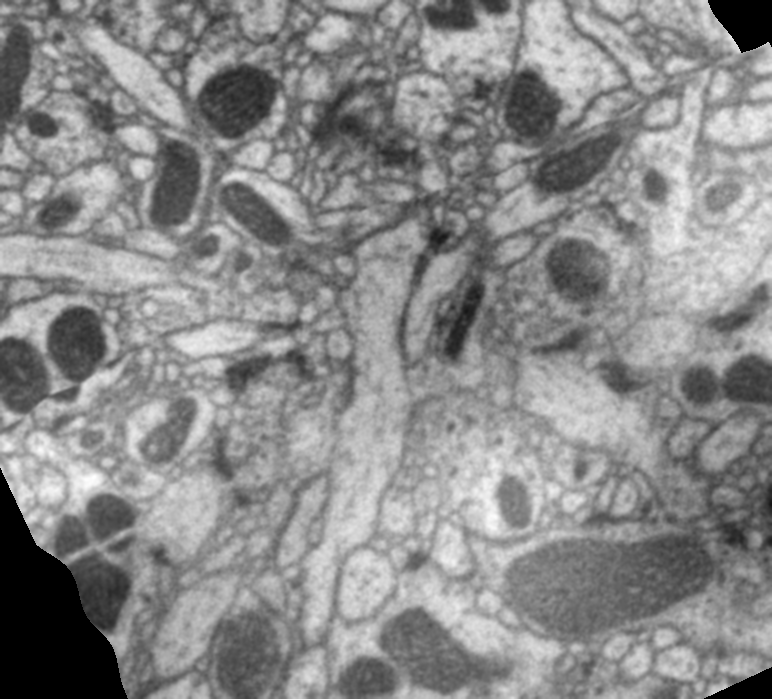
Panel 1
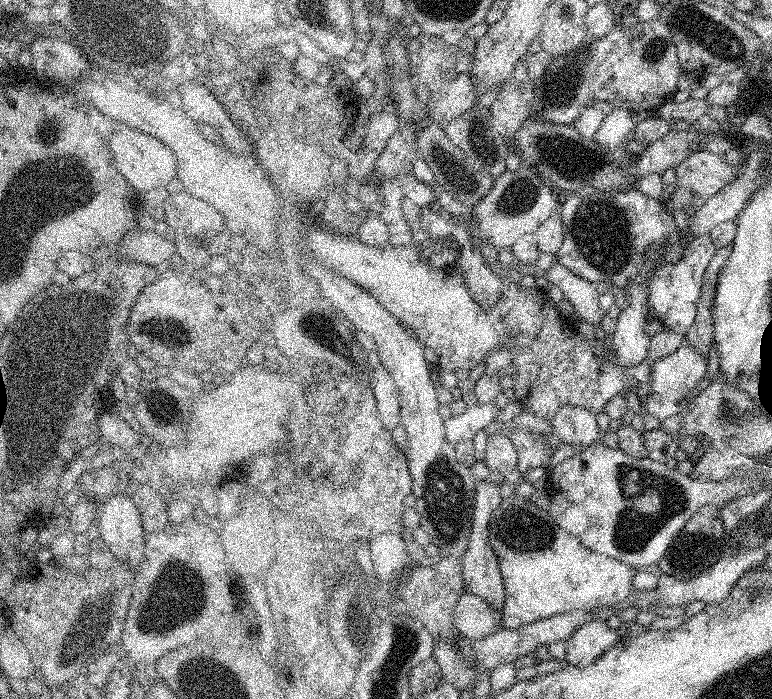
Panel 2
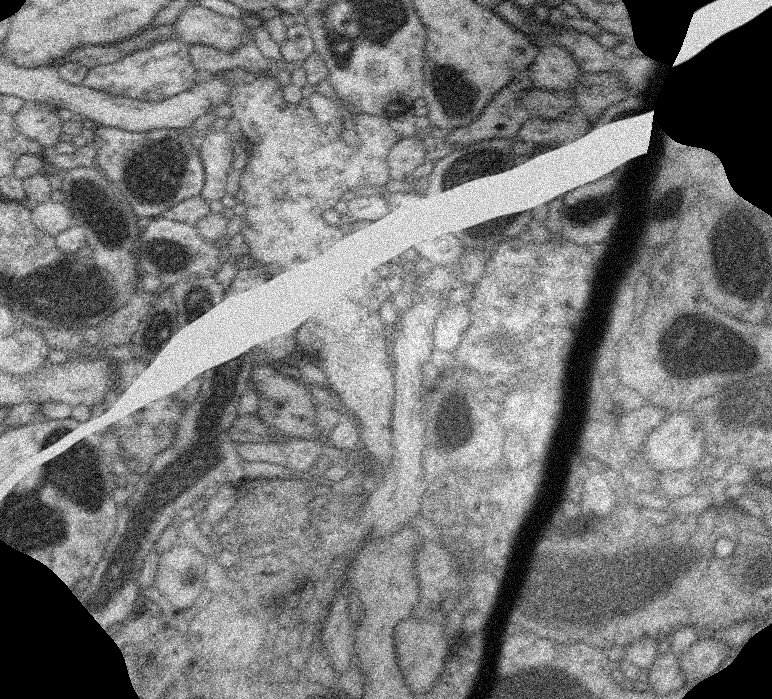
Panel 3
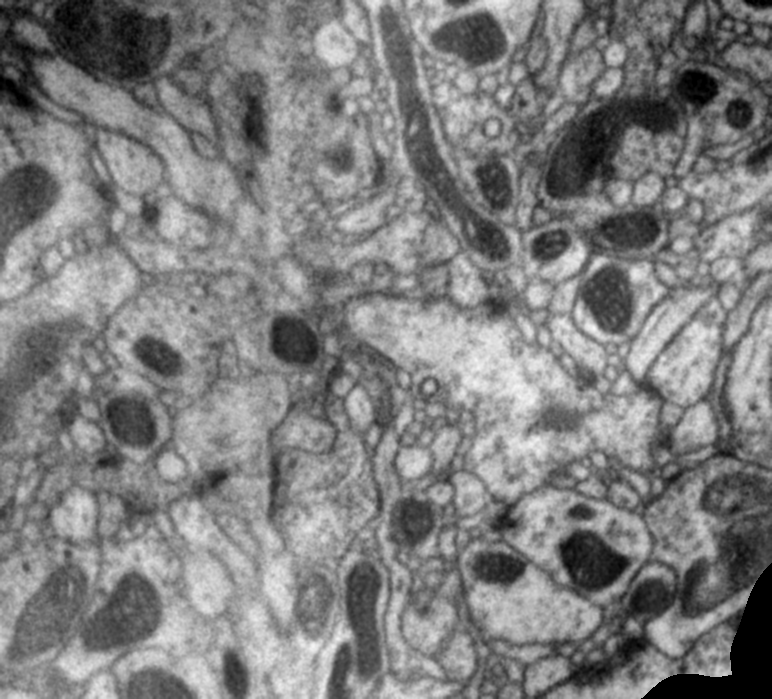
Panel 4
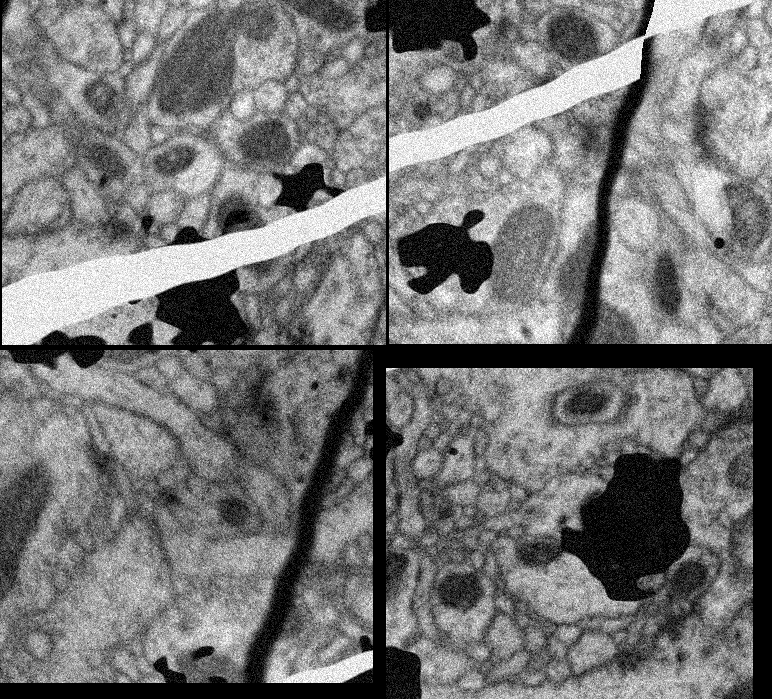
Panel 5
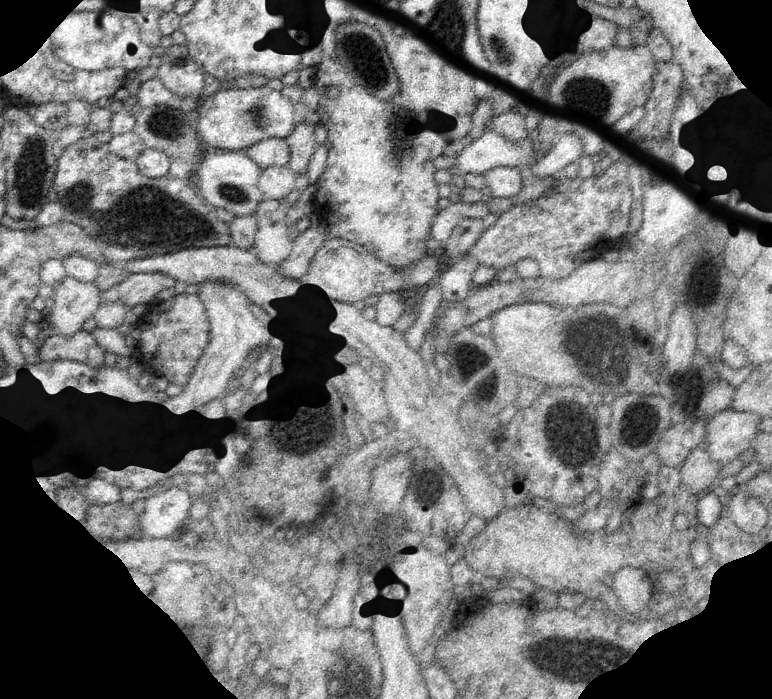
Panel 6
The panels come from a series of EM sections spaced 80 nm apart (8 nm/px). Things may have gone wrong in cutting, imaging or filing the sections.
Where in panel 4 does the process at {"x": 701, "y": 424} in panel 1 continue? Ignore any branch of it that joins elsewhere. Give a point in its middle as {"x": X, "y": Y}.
{"x": 112, "y": 510}

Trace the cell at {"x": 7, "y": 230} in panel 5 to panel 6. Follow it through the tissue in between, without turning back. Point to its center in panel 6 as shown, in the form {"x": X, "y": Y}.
{"x": 342, "y": 269}

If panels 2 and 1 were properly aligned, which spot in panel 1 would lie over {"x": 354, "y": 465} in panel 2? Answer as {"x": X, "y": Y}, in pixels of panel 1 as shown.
{"x": 563, "y": 268}

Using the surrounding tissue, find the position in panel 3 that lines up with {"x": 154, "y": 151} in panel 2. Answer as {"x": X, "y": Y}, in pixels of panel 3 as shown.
{"x": 410, "y": 645}

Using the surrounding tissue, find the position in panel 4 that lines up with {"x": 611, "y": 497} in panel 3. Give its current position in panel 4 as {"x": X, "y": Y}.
{"x": 76, "y": 445}

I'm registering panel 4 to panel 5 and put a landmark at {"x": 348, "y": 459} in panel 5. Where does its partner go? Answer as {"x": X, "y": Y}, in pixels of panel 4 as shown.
{"x": 376, "y": 201}

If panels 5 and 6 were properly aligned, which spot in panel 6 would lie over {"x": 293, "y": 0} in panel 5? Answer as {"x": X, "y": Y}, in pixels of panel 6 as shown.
{"x": 39, "y": 182}

